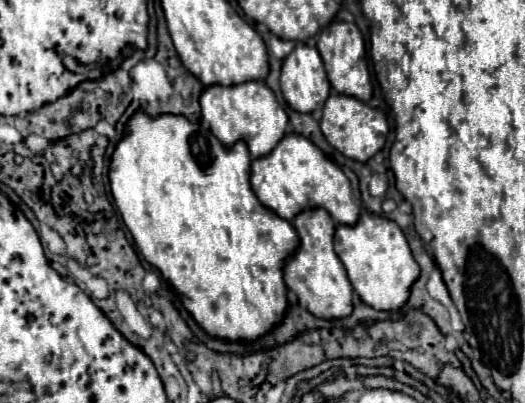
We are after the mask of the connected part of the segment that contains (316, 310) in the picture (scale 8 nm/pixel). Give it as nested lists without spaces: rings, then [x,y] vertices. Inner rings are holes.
[[[323,208],[305,210],[295,220],[293,226],[301,238],[301,246],[293,256],[289,256],[285,266],[285,284],[291,292],[297,294],[301,308],[313,312],[317,318],[333,320],[345,318],[353,310],[353,288],[347,278],[347,272],[333,250],[333,232],[337,224]]]

